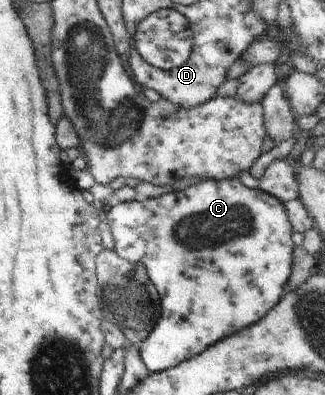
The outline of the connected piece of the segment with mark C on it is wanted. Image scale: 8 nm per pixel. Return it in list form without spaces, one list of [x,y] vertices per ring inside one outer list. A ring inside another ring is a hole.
[[[238,178],[206,179],[156,198],[109,206],[106,221],[114,237],[115,253],[127,261],[143,264],[160,295],[162,314],[138,349],[150,372],[178,366],[220,339],[257,323],[287,291],[295,245],[291,238],[294,229],[284,203],[271,194],[245,186]]]

